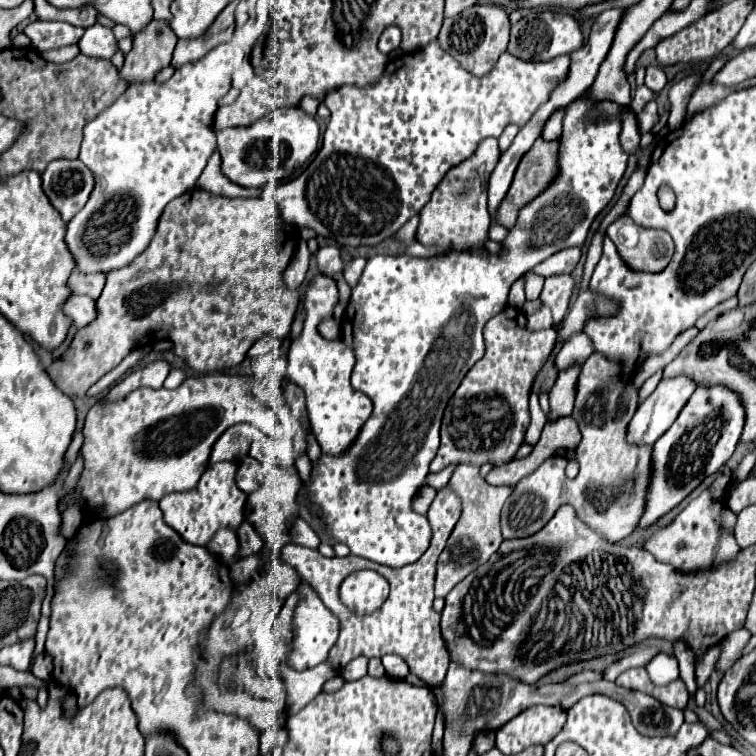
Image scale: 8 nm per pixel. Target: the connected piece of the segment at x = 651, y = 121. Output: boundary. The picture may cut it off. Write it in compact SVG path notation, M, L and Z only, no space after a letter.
M650 101L647 103L644 109L638 113L636 117L640 131L642 131L642 133L650 131L650 129L660 121L656 101Z

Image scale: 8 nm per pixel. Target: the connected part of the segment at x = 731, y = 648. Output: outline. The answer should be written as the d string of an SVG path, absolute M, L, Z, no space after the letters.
M742 627L742 629L730 633L728 637L724 637L720 641L720 655L718 655L718 661L714 665L714 671L718 671L718 673L728 671L742 657L742 651L748 645L750 637L752 637L752 633L746 627Z

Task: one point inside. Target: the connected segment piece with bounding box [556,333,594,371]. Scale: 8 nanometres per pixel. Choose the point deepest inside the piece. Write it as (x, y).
(576, 350)

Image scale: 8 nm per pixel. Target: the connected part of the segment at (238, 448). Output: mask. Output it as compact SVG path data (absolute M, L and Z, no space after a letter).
M236 423L230 429L226 429L220 439L214 443L212 453L210 453L210 463L218 463L218 461L234 461L234 459L242 459L248 455L248 447L250 447L250 439L248 439L248 431L250 425L248 423Z

